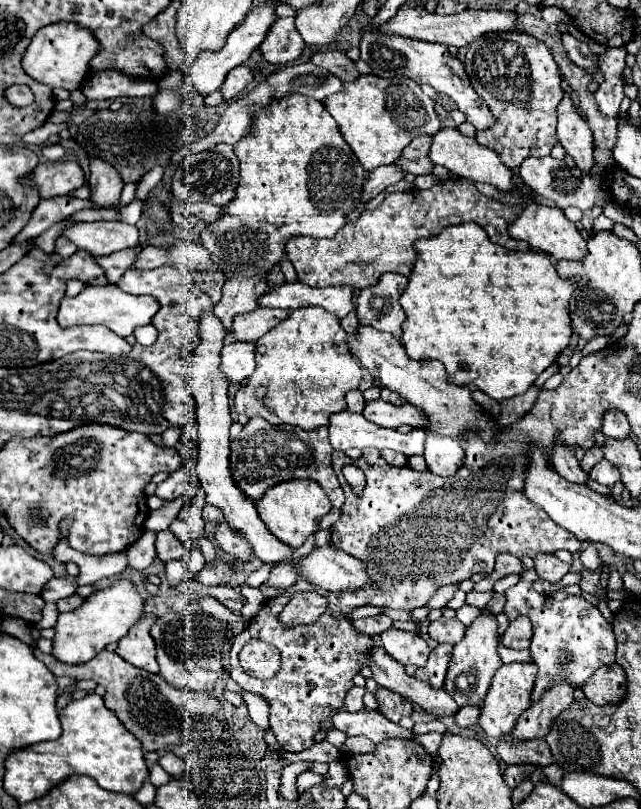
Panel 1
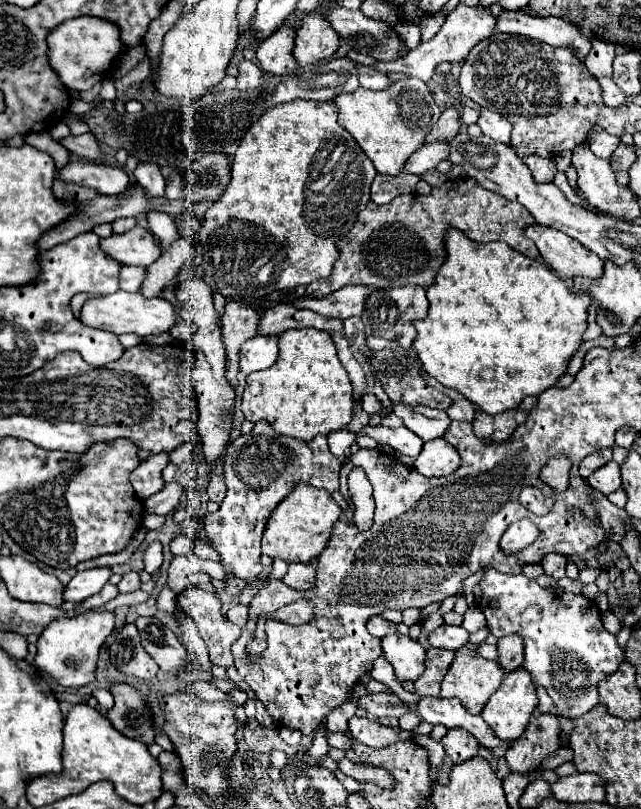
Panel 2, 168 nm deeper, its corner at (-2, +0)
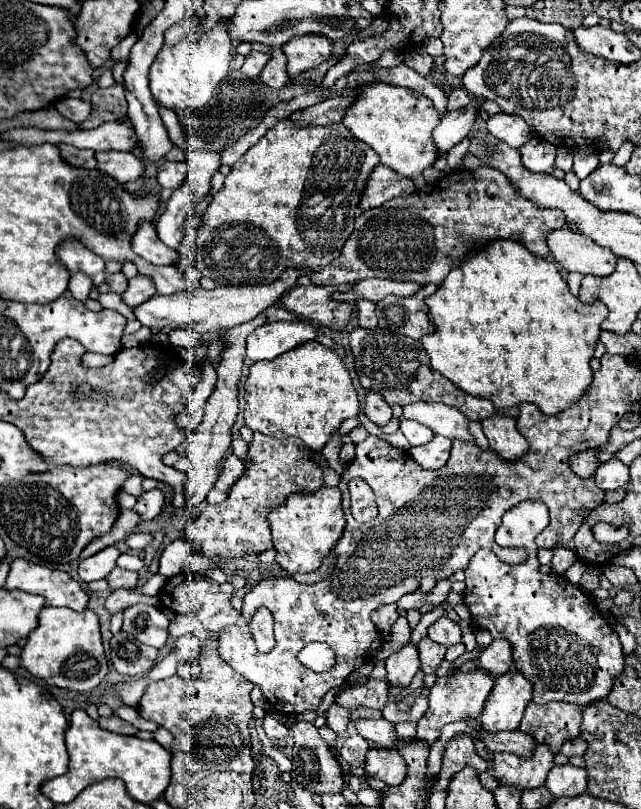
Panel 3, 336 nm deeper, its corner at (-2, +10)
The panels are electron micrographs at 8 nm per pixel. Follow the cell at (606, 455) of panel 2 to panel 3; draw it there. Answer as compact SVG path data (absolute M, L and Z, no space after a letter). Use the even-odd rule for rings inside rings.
M581 451L581 453L575 453L571 457L571 469L577 473L577 477L593 477L595 475L595 469L597 469L597 453L595 451Z

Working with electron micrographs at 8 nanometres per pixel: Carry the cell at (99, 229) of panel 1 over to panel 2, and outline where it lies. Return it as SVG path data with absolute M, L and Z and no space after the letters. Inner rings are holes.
M133 227L121 235L111 233L101 239L101 249L125 265L149 267L159 257L159 247L155 245L153 235L143 227Z

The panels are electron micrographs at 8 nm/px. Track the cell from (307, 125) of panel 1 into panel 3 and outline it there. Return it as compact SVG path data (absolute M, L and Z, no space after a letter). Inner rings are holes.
M281 119L271 131L267 131L253 147L249 147L245 151L245 155L231 167L231 173L225 177L223 189L219 189L213 195L213 201L209 203L205 215L201 217L201 225L199 225L197 237L195 237L195 245L197 245L195 265L197 265L197 269L201 271L201 275L213 279L217 285L261 285L261 283L275 281L281 275L281 271L287 269L287 267L293 267L293 269L325 267L327 263L331 263L341 253L343 243L347 241L347 237L353 231L353 221L363 213L359 209L361 191L365 187L365 181L367 181L369 173L373 171L373 167L377 163L379 163L379 155L369 145L355 139L343 123L335 123L335 125L329 125L329 127L315 127L315 125L297 127L291 119Z

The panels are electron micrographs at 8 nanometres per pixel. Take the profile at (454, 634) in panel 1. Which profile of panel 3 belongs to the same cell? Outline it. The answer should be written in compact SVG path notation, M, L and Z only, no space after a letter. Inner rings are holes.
M447 617L437 619L437 621L429 627L429 639L435 641L435 643L439 643L439 645L445 645L445 647L451 647L451 645L461 643L459 623L457 623L457 621L451 621L451 619L447 619Z

